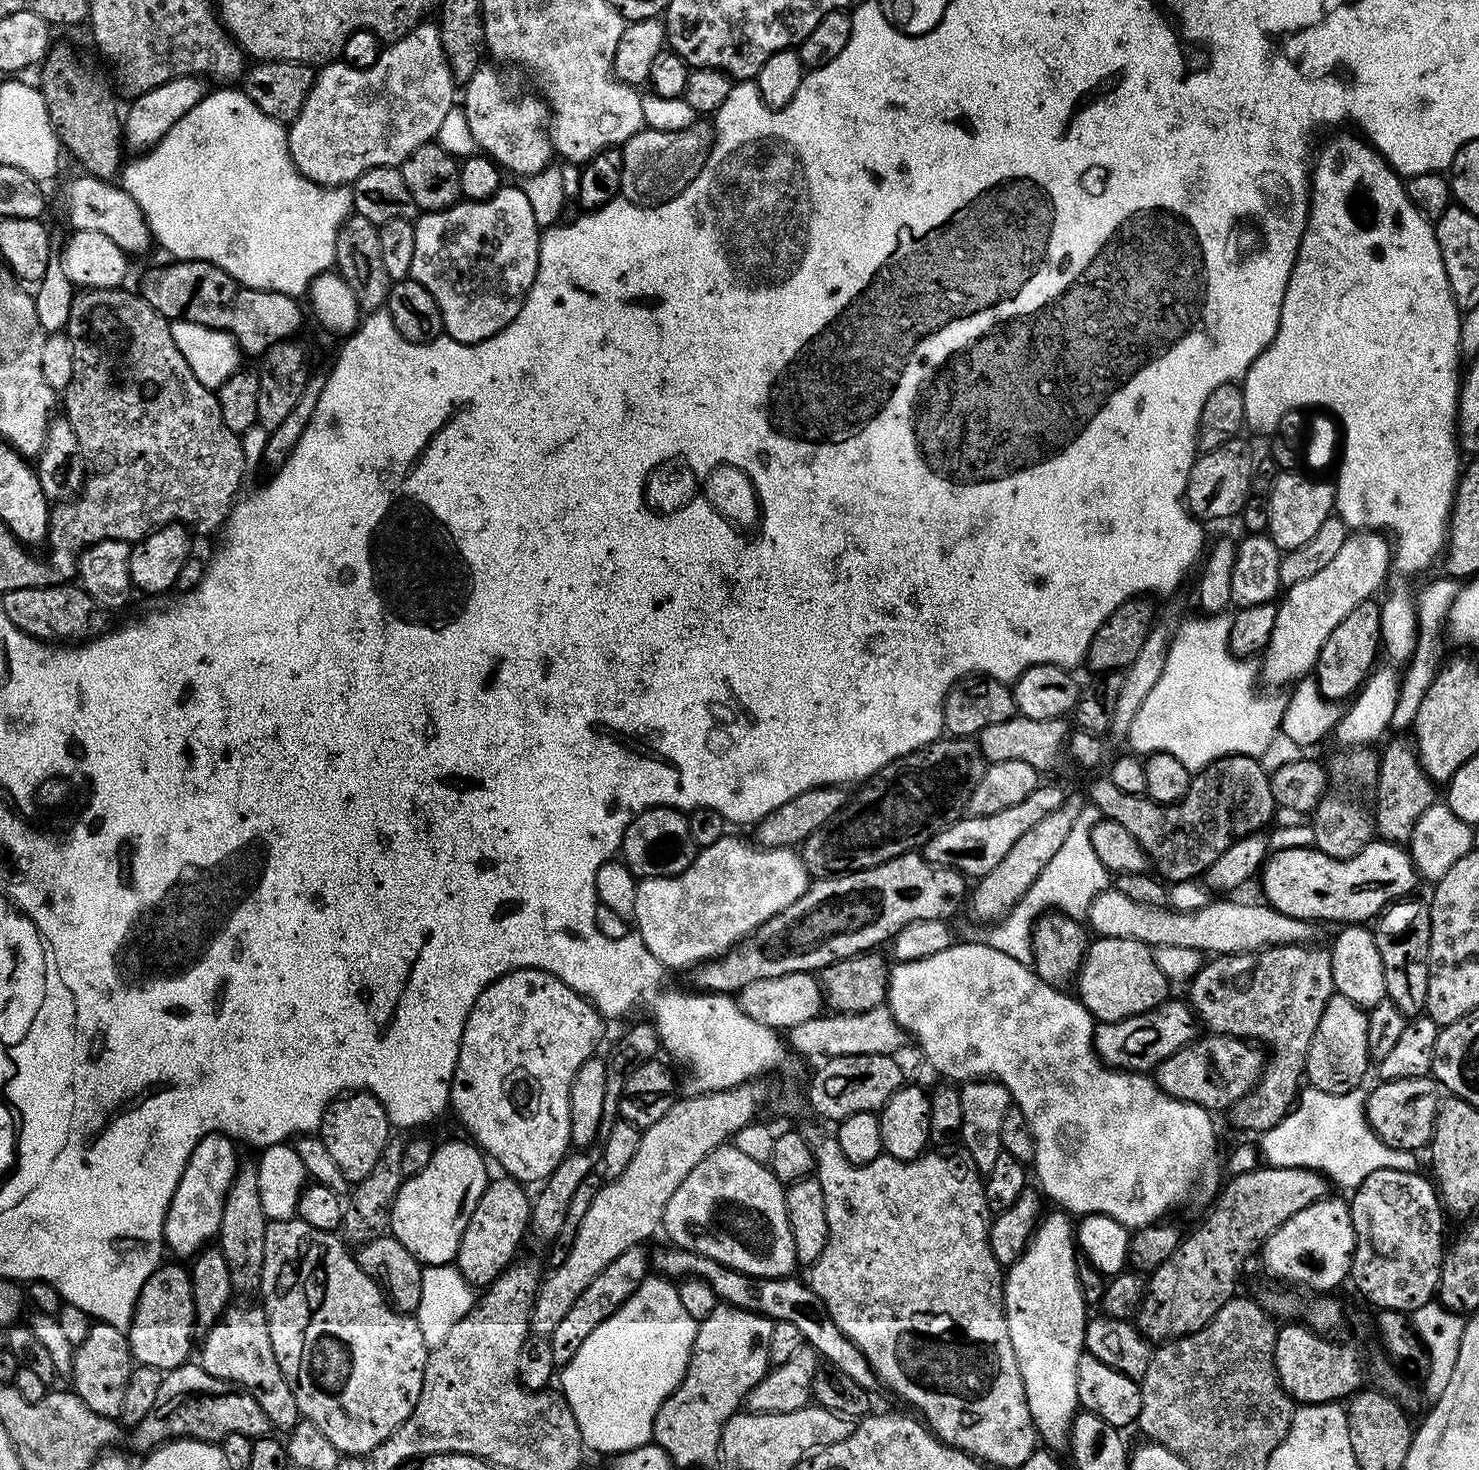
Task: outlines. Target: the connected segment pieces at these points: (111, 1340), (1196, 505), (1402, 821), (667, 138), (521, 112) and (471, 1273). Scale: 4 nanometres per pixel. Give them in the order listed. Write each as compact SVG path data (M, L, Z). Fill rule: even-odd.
M93 1323L84 1341L75 1345L72 1354L71 1391L99 1416L111 1417L122 1406L133 1367L127 1335L112 1324Z
M1237 438L1218 446L1218 450L1197 455L1190 470L1184 498L1188 511L1197 520L1209 522L1208 520L1224 520L1227 516L1239 517L1253 492L1252 452L1244 438Z
M1388 744L1379 753L1380 768L1374 785L1376 792L1376 810L1374 809L1374 832L1379 839L1388 840L1392 844L1407 845L1414 834L1414 825L1418 818L1426 814L1431 804L1437 803L1437 785L1424 772L1420 765L1419 755L1413 745Z
M697 119L695 124L686 126L682 130L658 130L647 126L641 127L638 134L629 136L622 145L622 182L620 196L629 200L631 204L641 206L655 206L665 204L674 198L702 170L706 158L712 153L714 143L714 128L707 119Z
M481 66L463 85L462 110L476 135L477 145L491 156L501 169L531 177L554 160L550 132L544 129L544 119L550 108L536 96L524 96L520 80L512 72L499 72L496 68Z
M500 1174L497 1180L489 1179L456 1251L455 1263L469 1284L488 1286L509 1267L508 1259L515 1254L524 1231L527 1233L530 1228L530 1196L524 1193L524 1188L521 1181L507 1174Z

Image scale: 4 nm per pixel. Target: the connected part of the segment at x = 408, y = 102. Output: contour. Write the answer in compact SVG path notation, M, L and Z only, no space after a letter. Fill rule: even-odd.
M435 23L409 28L400 40L393 40L381 51L369 68L351 68L343 62L325 64L315 73L312 89L302 110L287 125L288 152L296 169L315 184L348 186L371 168L390 168L404 163L404 159L418 146L431 144L440 135L446 114L457 103L457 81L442 50L440 29Z

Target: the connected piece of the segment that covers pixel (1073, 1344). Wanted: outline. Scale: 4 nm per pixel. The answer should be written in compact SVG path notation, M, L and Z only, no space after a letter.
M1052 1210L1037 1223L1035 1232L1024 1249L1019 1260L1007 1269L1003 1277L1004 1285L1004 1321L1014 1346L1018 1370L1022 1374L1024 1400L1035 1422L1039 1435L1050 1443L1056 1444L1060 1435L1067 1433L1069 1421L1076 1415L1080 1399L1078 1398L1078 1362L1085 1351L1084 1329L1086 1301L1076 1272L1078 1248L1074 1243L1074 1224L1063 1211Z

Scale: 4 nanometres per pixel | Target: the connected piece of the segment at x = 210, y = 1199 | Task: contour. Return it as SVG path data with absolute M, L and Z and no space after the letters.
M220 1134L203 1136L188 1156L186 1166L182 1170L182 1178L174 1190L172 1200L168 1203L168 1213L164 1219L163 1243L168 1244L180 1256L191 1257L196 1248L196 1212L192 1208L212 1208L219 1210L224 1205L224 1196L228 1192L232 1180L236 1176L238 1159L236 1160L235 1143L224 1144L225 1137Z

